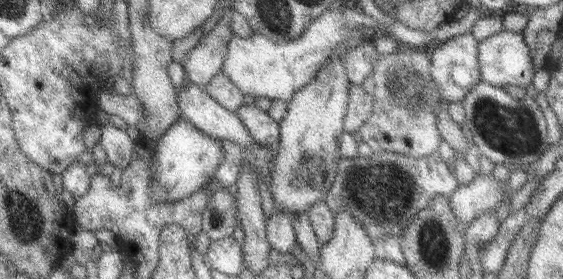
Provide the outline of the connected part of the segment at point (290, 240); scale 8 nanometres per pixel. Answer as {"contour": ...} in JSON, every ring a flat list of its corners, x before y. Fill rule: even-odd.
{"contour":[[274,212,270,215,266,223,266,234,271,250,277,253,288,253,288,255,294,253,297,242,292,221,292,215,288,213]]}

